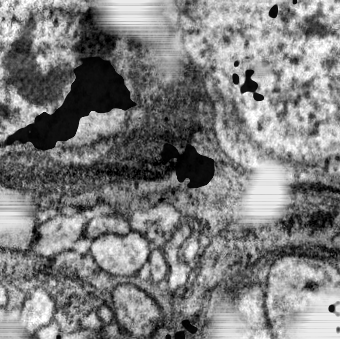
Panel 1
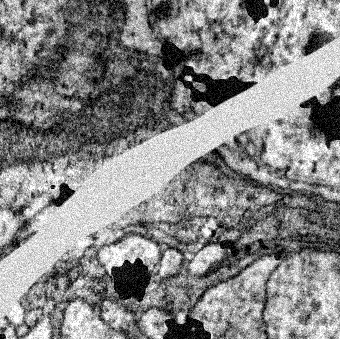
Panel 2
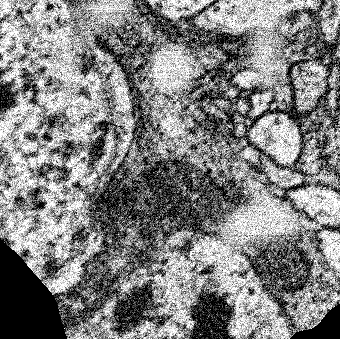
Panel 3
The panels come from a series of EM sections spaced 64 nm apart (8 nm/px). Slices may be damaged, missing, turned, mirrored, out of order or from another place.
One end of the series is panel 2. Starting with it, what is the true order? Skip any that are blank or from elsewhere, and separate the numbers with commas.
2, 3, 1

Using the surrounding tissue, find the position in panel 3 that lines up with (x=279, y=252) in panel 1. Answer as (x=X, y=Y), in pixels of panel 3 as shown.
(x=165, y=24)

